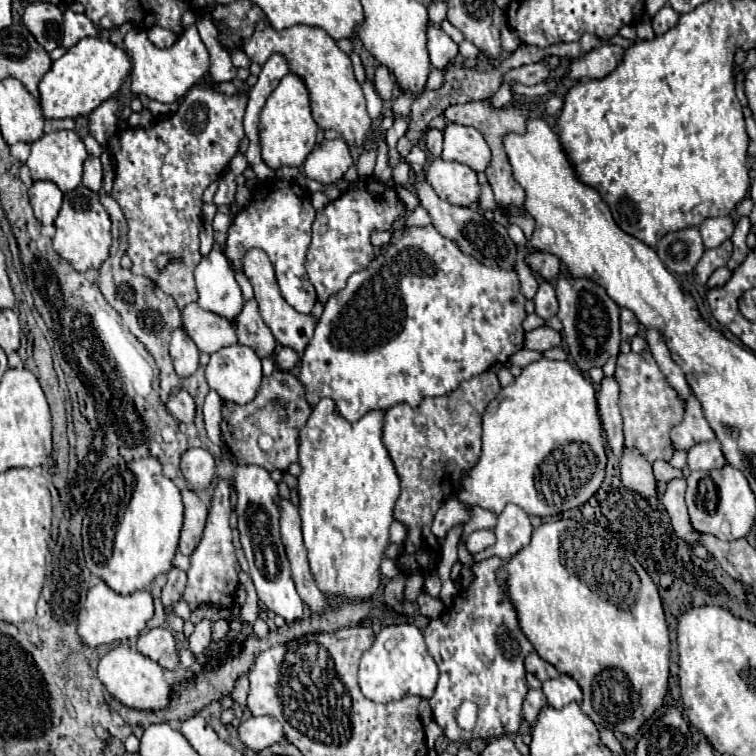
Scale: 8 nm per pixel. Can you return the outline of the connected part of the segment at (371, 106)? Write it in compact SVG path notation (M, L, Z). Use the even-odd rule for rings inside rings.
M366 78L361 86L366 99L367 112L370 118L379 118L382 111L382 99L375 91L372 80Z

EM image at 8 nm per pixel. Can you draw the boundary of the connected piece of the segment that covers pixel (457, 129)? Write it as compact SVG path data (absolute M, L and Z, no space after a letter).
M447 122L443 128L443 160L457 160L475 172L483 172L491 160L491 150L483 134L471 126Z

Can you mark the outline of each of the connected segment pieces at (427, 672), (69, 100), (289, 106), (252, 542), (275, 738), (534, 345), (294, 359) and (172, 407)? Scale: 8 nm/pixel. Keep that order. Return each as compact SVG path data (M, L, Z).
M413 624L381 628L377 640L363 654L359 664L361 692L373 702L393 702L393 700L401 700L403 696L431 698L437 678L439 678L437 664L427 652L421 630Z
M87 36L69 48L59 60L51 64L51 70L39 82L41 110L45 118L77 118L87 116L103 100L115 96L125 78L131 72L131 58L125 48L115 46L99 36Z
M287 74L279 82L279 86L271 92L267 98L261 122L259 122L259 136L261 136L261 154L263 162L269 168L281 168L281 166L303 166L307 154L315 146L315 136L319 128L311 116L309 108L309 90L305 82L297 74Z
M233 464L233 478L235 478L237 496L239 496L235 510L239 516L241 544L245 548L245 556L249 562L249 574L257 588L257 596L267 606L267 610L283 616L287 624L301 620L305 606L295 590L291 570L289 570L289 560L285 556L285 548L279 536L279 508L275 504L277 494L279 494L277 484L271 480L269 472L259 466Z
M249 716L239 722L239 740L247 748L259 752L283 740L283 728L271 716Z
M541 326L535 328L533 332L525 334L525 348L529 350L537 350L537 352L545 352L549 348L555 348L561 344L561 334L557 334L555 330Z
M277 348L277 354L275 354L275 364L279 370L293 370L299 362L299 356L297 352L293 352L291 348Z
M179 390L175 394L171 394L167 398L167 402L163 404L163 408L175 416L179 422L185 422L185 424L191 424L193 418L195 418L195 400L191 398L191 394L187 390Z

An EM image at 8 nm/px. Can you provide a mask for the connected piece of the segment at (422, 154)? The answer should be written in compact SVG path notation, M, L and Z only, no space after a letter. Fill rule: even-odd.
M415 146L415 148L411 150L411 154L407 156L407 162L409 162L409 166L411 166L415 172L423 172L423 168L425 168L425 164L427 164L427 152L425 152L421 146Z

